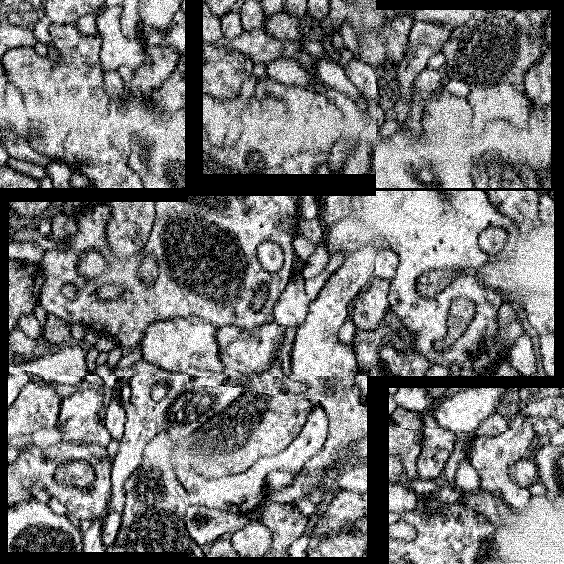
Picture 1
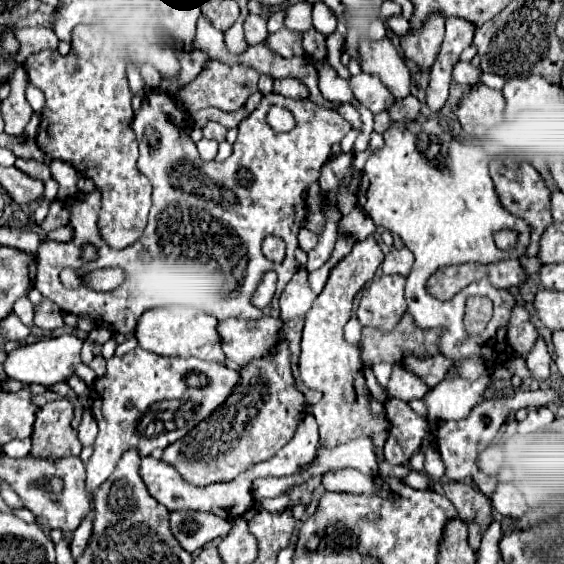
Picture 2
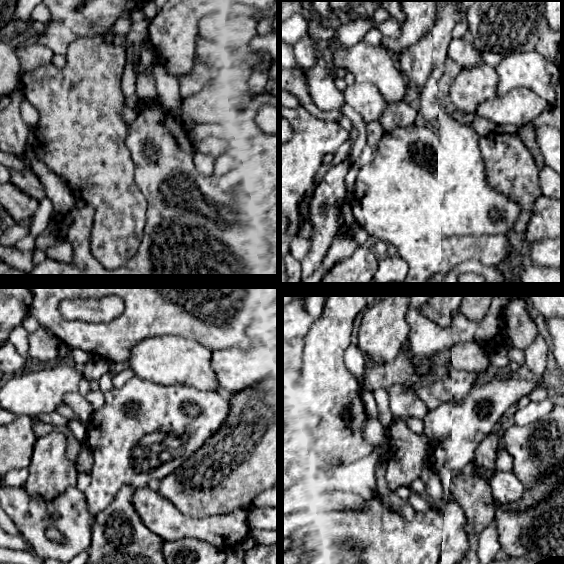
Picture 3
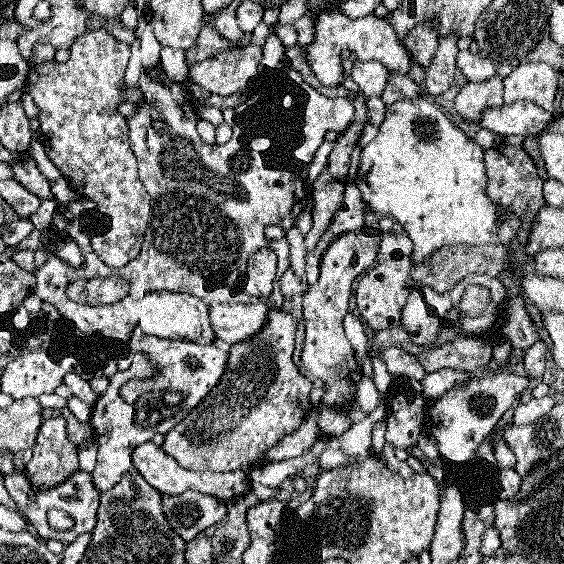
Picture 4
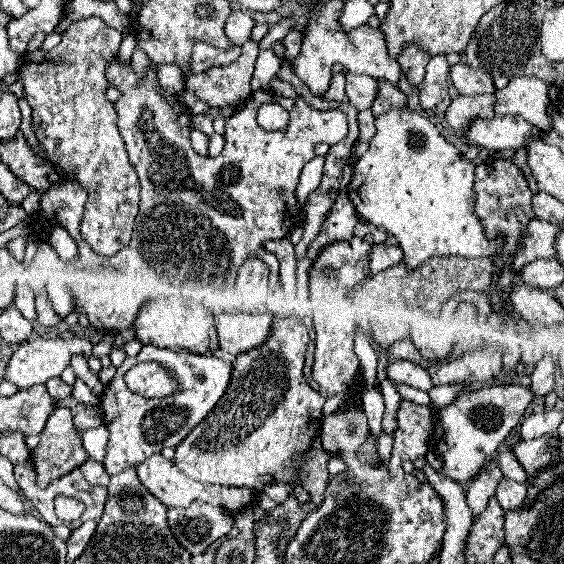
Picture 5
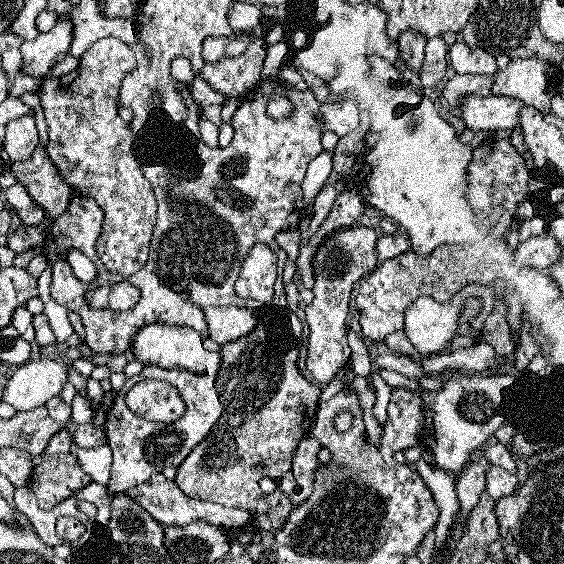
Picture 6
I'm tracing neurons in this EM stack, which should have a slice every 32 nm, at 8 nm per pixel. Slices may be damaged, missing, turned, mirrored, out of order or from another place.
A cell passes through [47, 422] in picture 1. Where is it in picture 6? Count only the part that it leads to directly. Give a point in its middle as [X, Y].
[31, 432]

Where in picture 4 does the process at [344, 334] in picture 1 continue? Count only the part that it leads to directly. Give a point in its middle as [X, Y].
[355, 331]

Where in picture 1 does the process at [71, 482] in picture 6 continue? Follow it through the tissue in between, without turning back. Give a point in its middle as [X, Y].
[80, 424]

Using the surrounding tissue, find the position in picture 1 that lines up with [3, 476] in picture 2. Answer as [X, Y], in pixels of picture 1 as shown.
[31, 465]

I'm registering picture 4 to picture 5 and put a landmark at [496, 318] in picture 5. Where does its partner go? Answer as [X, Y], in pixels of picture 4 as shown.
[504, 302]

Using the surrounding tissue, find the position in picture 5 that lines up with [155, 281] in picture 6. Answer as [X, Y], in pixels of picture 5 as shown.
[138, 262]

